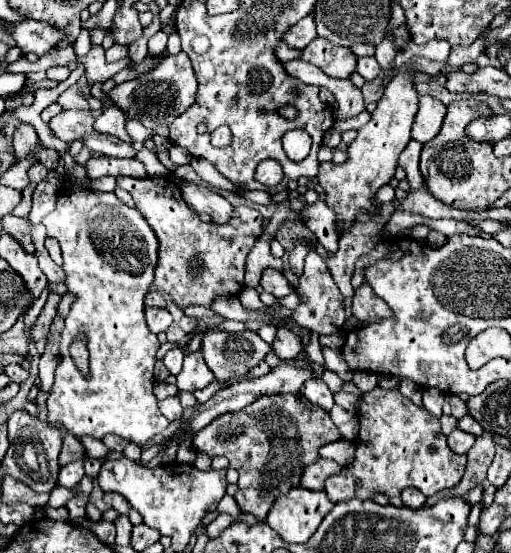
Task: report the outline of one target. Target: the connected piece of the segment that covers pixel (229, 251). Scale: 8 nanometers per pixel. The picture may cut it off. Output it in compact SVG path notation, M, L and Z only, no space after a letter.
M118 176L118 188L132 194L136 208L142 212L154 234L158 236L158 264L156 264L156 290L172 296L172 300L186 308L200 304L210 308L218 296L236 296L244 288L246 256L256 240L264 234L262 214L252 206L236 206L226 224L206 224L182 200L180 188L172 176L146 176L130 178Z

